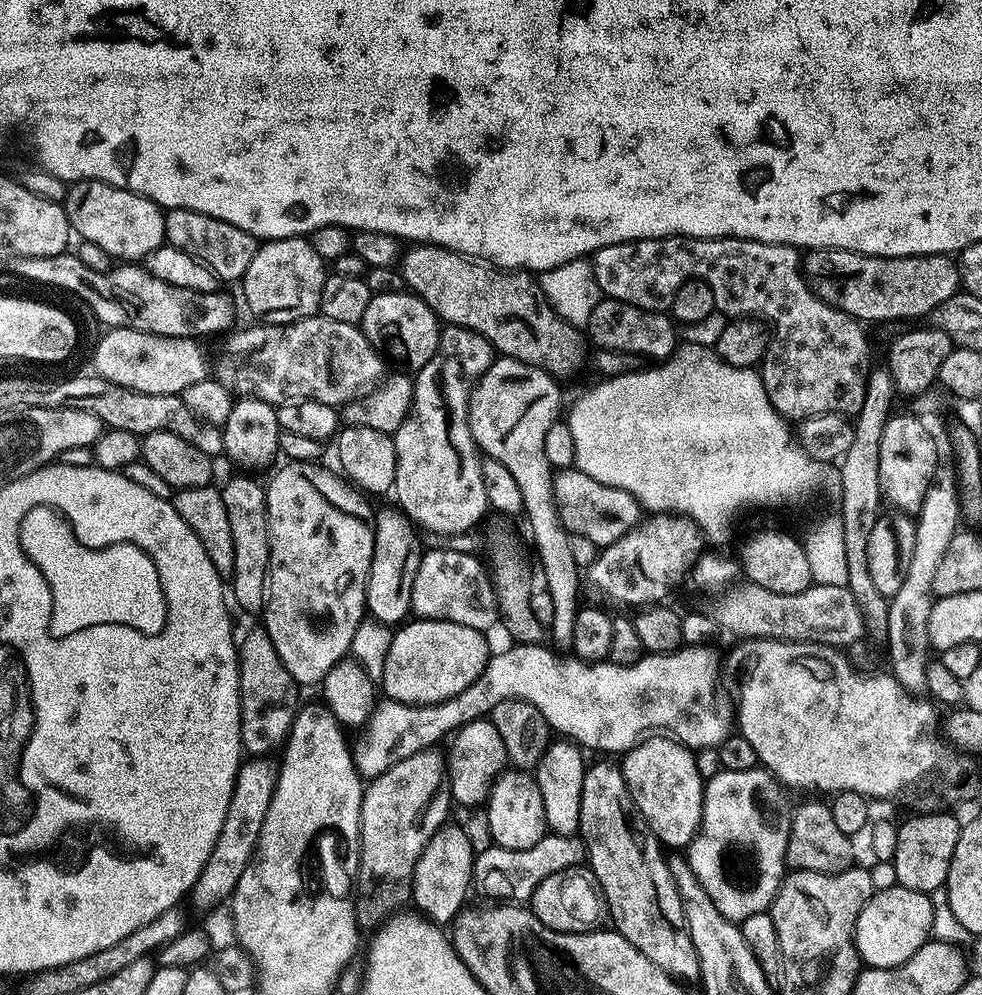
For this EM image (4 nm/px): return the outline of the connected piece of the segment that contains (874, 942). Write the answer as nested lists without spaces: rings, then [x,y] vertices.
[[[899,886],[873,891],[856,923],[856,953],[861,961],[870,968],[893,968],[905,964],[933,935],[932,900],[929,893]]]

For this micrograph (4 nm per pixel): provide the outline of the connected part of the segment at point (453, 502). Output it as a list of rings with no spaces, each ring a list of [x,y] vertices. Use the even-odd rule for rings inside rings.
[[[449,324],[439,329],[434,358],[430,358],[426,366],[415,373],[412,408],[402,426],[394,433],[398,458],[394,497],[400,511],[423,531],[425,528],[445,538],[463,536],[471,533],[471,528],[483,518],[484,512],[489,511],[486,486],[480,470],[482,456],[468,425],[468,397],[472,394],[473,384],[492,365],[493,359],[494,349],[486,337],[461,324]]]

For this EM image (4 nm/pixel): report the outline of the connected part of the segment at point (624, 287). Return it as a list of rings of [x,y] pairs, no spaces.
[[[663,236],[657,240],[631,240],[599,248],[590,263],[597,286],[610,300],[621,300],[651,312],[664,312],[671,309],[674,294],[682,282],[699,278],[707,282],[710,290],[714,290],[716,311],[723,312],[728,318],[736,318],[741,314],[759,314],[765,321],[771,322],[774,325],[771,340],[759,373],[766,386],[768,401],[785,421],[803,422],[812,416],[840,414],[845,411],[843,408],[849,408],[852,414],[863,409],[866,399],[866,369],[869,364],[868,342],[860,329],[863,328],[861,321],[817,298],[802,271],[801,253],[789,244],[767,244],[757,240],[731,238],[703,240],[693,236]]]

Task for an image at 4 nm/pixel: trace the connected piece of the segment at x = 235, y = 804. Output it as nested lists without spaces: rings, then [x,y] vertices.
[[[248,758],[241,763],[232,797],[226,810],[226,818],[222,822],[222,830],[218,834],[218,842],[214,842],[214,850],[210,850],[210,858],[206,858],[206,866],[202,874],[194,882],[190,893],[190,901],[200,912],[208,912],[220,903],[227,901],[238,886],[238,878],[242,878],[242,870],[252,857],[256,855],[256,843],[262,830],[262,822],[266,822],[266,810],[270,810],[270,798],[274,798],[276,789],[277,765],[268,758]]]

